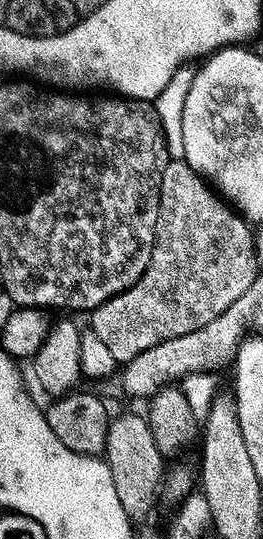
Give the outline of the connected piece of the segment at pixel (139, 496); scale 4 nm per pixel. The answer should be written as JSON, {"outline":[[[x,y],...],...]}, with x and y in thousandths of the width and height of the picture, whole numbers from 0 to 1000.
{"outline":[[[468,764],[411,785],[399,852],[475,954],[513,968],[551,963],[627,898],[627,850],[612,835],[597,835],[597,820],[582,820],[582,798],[559,787],[555,770]]]}

